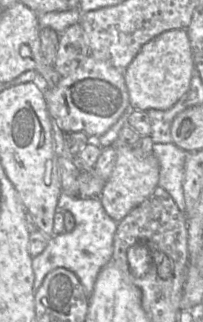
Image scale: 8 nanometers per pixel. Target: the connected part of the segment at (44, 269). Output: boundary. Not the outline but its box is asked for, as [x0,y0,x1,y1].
[32,192,118,297]

